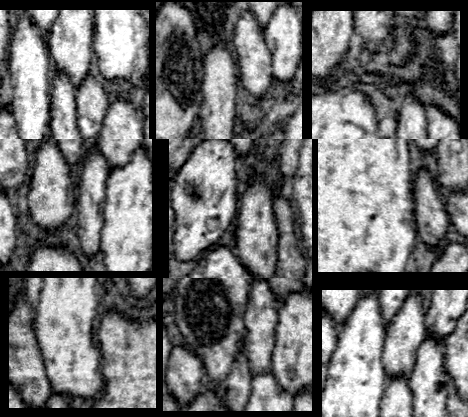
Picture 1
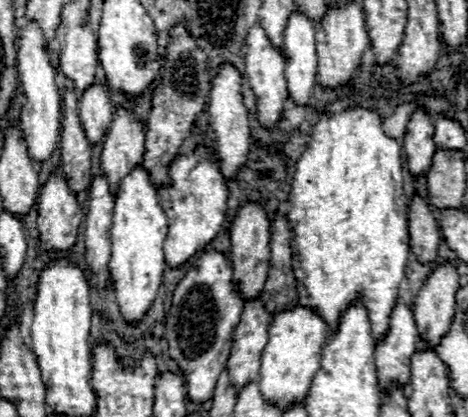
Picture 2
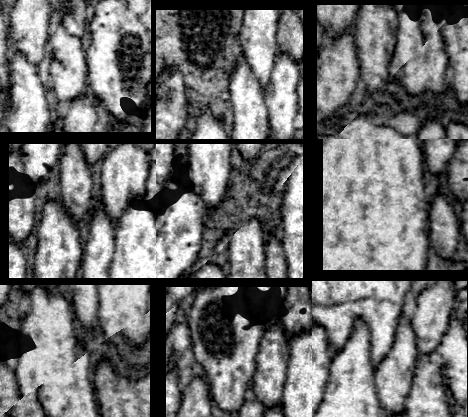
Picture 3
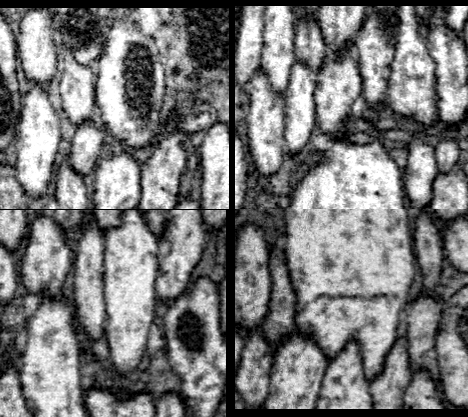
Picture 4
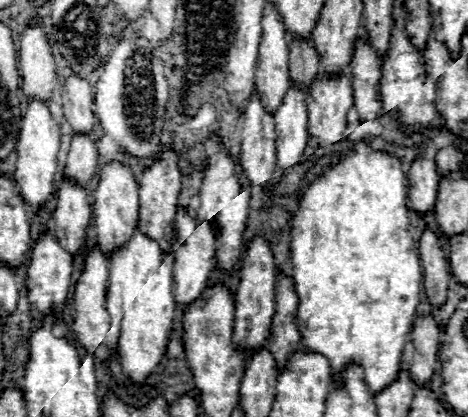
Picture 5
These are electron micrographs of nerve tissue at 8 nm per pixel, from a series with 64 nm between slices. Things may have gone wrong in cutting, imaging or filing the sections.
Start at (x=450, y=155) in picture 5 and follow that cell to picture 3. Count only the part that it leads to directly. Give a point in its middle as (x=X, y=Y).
(x=461, y=138)

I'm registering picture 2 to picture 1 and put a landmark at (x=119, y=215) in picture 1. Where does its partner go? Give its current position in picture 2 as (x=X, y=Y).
(x=125, y=216)

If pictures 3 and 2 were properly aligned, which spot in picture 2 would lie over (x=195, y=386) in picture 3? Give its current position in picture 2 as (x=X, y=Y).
(x=169, y=390)

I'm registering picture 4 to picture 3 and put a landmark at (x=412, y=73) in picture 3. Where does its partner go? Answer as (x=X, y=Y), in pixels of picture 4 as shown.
(x=400, y=80)

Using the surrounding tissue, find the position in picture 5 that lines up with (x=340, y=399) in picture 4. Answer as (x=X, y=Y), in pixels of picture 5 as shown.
(x=345, y=402)

